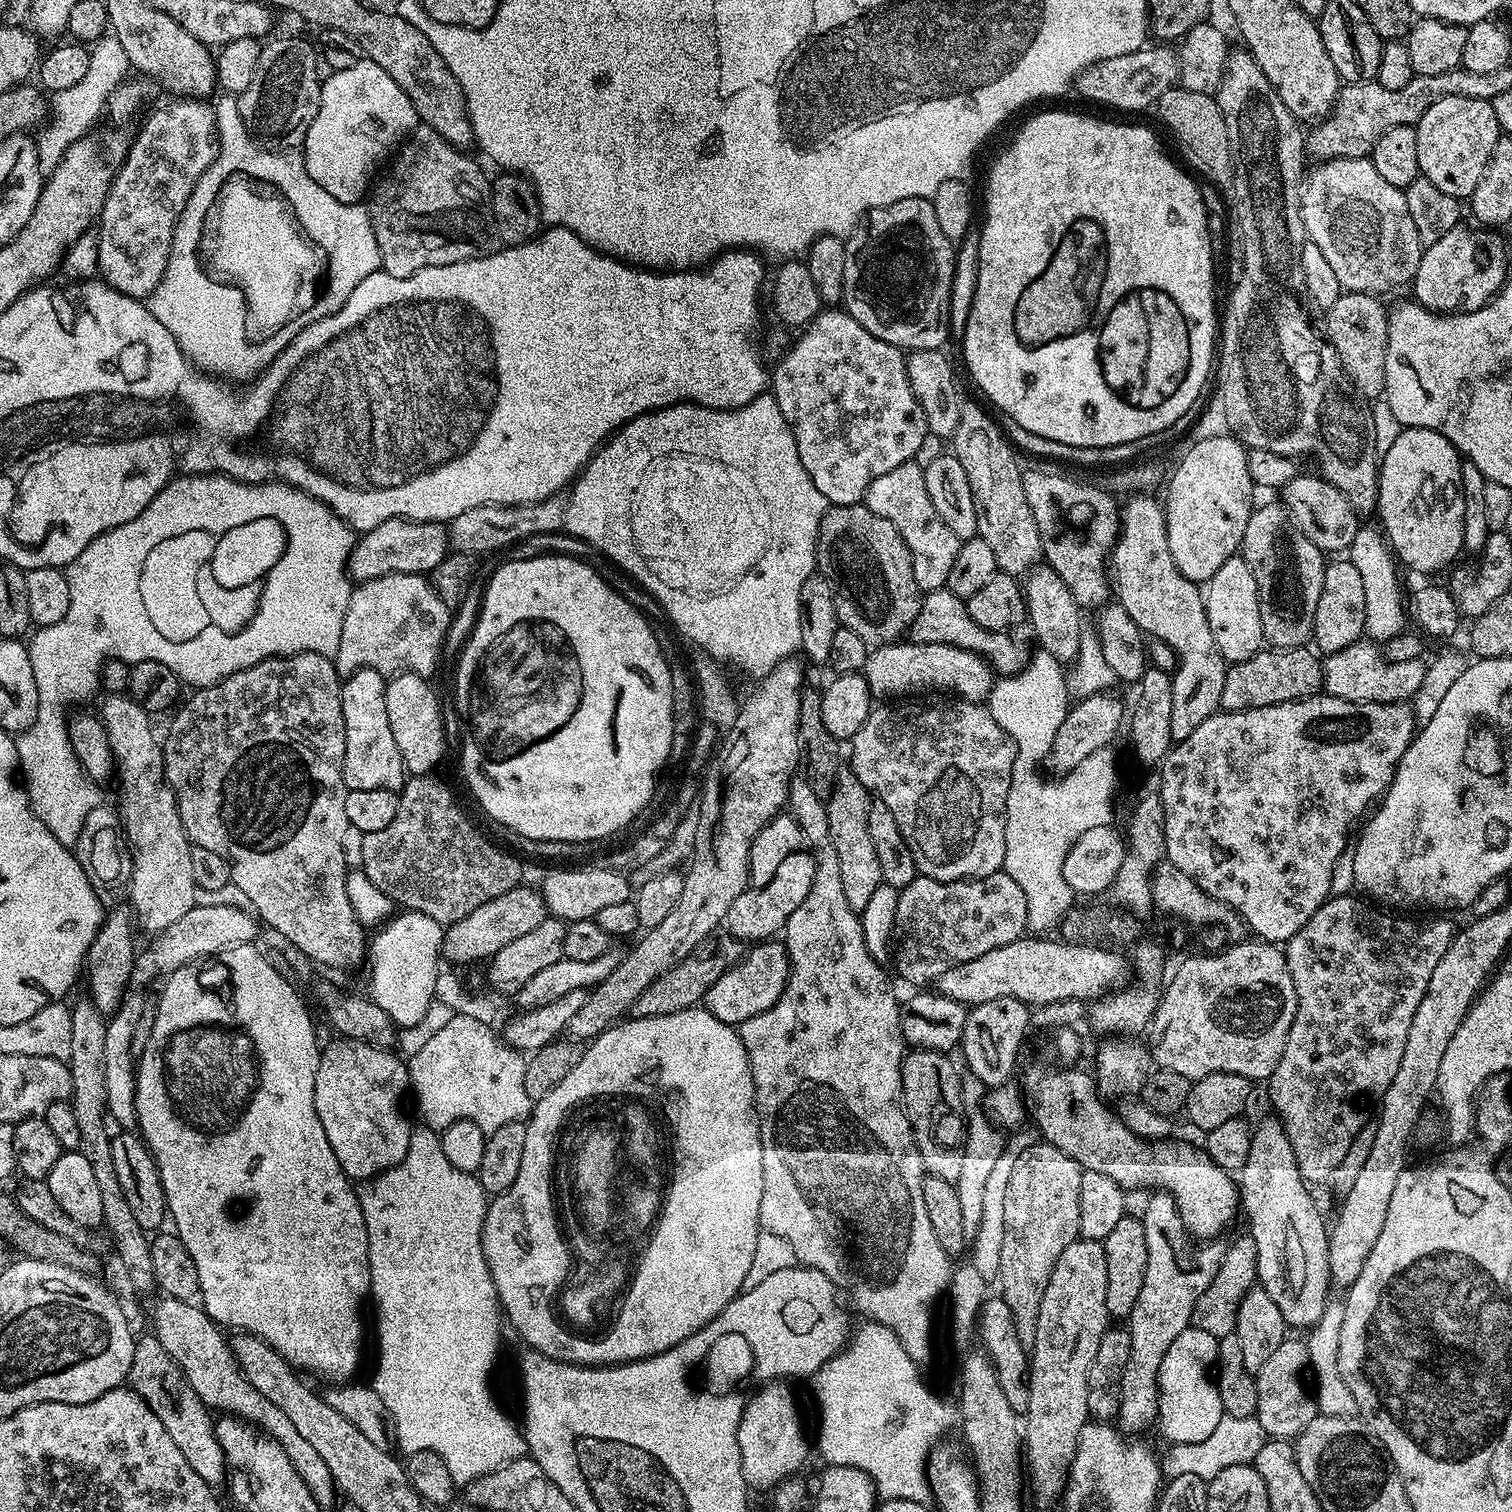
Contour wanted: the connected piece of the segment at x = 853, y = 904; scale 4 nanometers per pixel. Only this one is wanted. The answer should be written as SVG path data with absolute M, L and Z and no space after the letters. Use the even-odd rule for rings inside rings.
M844 770L837 775L836 784L826 797L826 803L830 842L838 854L838 866L842 873L842 891L846 894L846 902L850 902L850 910L859 914L866 910L874 890L878 890L882 883L882 866L878 866L878 854L874 850L874 841L870 838L870 826L866 826L870 793L851 770Z

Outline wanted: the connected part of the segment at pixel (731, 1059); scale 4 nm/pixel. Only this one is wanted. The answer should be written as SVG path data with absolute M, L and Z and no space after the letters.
M703 1006L687 1008L674 1014L661 1016L637 1016L627 1021L628 1028L613 1026L607 1028L595 1041L587 1045L580 1062L598 1062L602 1068L610 1068L610 1080L614 1088L646 1088L646 1080L664 1080L666 1088L678 1090L681 1100L678 1105L676 1129L680 1136L678 1145L678 1175L675 1188L672 1189L672 1200L668 1200L668 1212L664 1215L664 1224L660 1232L656 1232L652 1248L648 1248L648 1256L564 1256L564 1248L560 1248L560 1236L556 1236L556 1224L552 1224L552 1208L548 1208L548 1192L532 1192L536 1186L536 1166L528 1164L528 1168L518 1166L518 1178L514 1178L514 1186L510 1186L503 1194L491 1201L490 1210L484 1215L484 1233L482 1246L484 1257L488 1263L490 1274L494 1278L496 1297L500 1300L503 1315L512 1323L512 1328L520 1332L527 1347L533 1352L541 1352L555 1360L567 1364L587 1364L589 1366L607 1366L610 1364L629 1364L632 1360L645 1360L647 1356L657 1356L660 1352L678 1346L690 1334L702 1330L702 1326L710 1323L730 1301L739 1296L746 1273L750 1271L750 1261L754 1259L754 1245L761 1234L760 1207L762 1206L762 1138L760 1137L760 1121L756 1119L756 1095L752 1071L746 1050L740 1041L739 1031L733 1025L714 1018Z

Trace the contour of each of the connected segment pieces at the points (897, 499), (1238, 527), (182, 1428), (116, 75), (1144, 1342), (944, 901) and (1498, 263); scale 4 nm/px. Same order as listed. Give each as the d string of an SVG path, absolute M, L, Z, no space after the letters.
M908 460L902 466L882 474L882 478L874 478L863 503L867 504L870 510L874 510L878 518L894 522L898 534L902 534L910 550L914 582L918 582L921 593L936 592L945 587L962 542L956 537L954 530L950 530L950 526L946 526L942 518L938 518L938 510L934 510L934 502L930 502L930 493L926 490L923 467L916 460Z
M1223 434L1224 436L1208 436L1205 440L1200 440L1184 457L1180 460L1180 465L1172 472L1172 481L1168 484L1168 500L1164 504L1164 515L1168 517L1168 541L1170 542L1170 554L1174 554L1174 566L1178 566L1178 570L1182 570L1182 574L1186 578L1197 582L1206 582L1218 570L1218 566L1222 566L1222 562L1226 562L1231 556L1237 555L1241 551L1240 543L1246 534L1246 522L1250 522L1254 511L1254 503L1252 504L1252 492L1254 493L1254 485L1250 478L1250 470L1248 469L1248 453L1243 444L1231 434Z
M155 1334L140 1336L134 1346L134 1362L128 1371L126 1381L127 1387L138 1393L143 1400L148 1403L150 1410L158 1414L158 1422L166 1426L166 1434L174 1438L178 1445L178 1450L182 1450L182 1455L186 1457L186 1462L207 1484L213 1486L223 1485L226 1480L226 1469L224 1467L224 1455L222 1446L216 1437L216 1426L213 1413L194 1394L194 1386L186 1382L184 1371L166 1354L166 1346L158 1342Z
M110 32L93 41L90 52L89 69L86 75L75 86L67 90L60 90L51 95L50 119L43 127L43 134L37 135L36 149L38 152L39 170L41 175L49 176L57 168L66 150L74 141L83 139L92 124L103 115L107 107L108 97L113 89L125 81L127 72L130 72L131 64L122 47L122 42Z
M1156 1190L1149 1196L1152 1197L1147 1197L1146 1214L1142 1218L1144 1229L1146 1230L1146 1278L1142 1278L1142 1290L1138 1294L1138 1302L1134 1302L1134 1310L1126 1318L1126 1327L1130 1334L1130 1362L1126 1362L1126 1370L1122 1374L1122 1398L1120 1399L1120 1414L1118 1417L1119 1427L1124 1430L1129 1430L1128 1428L1144 1428L1151 1420L1153 1423L1157 1419L1160 1410L1160 1385L1158 1381L1160 1379L1162 1358L1166 1358L1166 1350L1170 1350L1174 1338L1178 1338L1178 1334L1182 1334L1182 1330L1186 1330L1191 1325L1194 1306L1198 1302L1202 1290L1206 1290L1206 1286L1210 1286L1210 1282L1214 1282L1214 1274L1218 1274L1218 1266L1222 1266L1222 1258L1224 1257L1223 1251L1211 1252L1208 1246L1200 1246L1204 1248L1198 1248L1191 1244L1193 1241L1190 1239L1189 1230L1182 1222L1182 1214L1169 1192Z
M1002 870L990 874L984 880L935 880L917 875L910 886L899 889L899 894L892 930L894 960L896 956L896 972L908 984L931 985L942 974L946 974L946 970L962 962L970 962L970 958L982 958L982 954L998 950L998 946L1006 946L1021 939L1028 927L1026 896L1019 889L1018 882L1014 882L1014 878Z
M1465 226L1442 234L1438 242L1427 245L1420 253L1418 270L1410 282L1415 303L1431 312L1451 314L1461 310L1473 312L1483 308L1504 287L1508 276L1508 248L1492 230L1471 232Z

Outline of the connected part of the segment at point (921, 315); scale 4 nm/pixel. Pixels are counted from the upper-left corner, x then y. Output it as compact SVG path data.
M923 196L914 198L902 198L902 202L894 202L890 206L878 206L871 208L864 213L864 219L857 224L852 235L846 240L846 274L844 275L844 299L843 307L852 315L854 322L862 326L862 330L870 330L874 338L882 338L882 342L892 344L901 350L930 350L931 348L943 349L944 343L949 343L948 319L950 318L950 294L952 293L952 283L954 282L954 266L956 265L956 248L946 234L942 234L938 227L938 217L934 215L934 206L931 199Z

